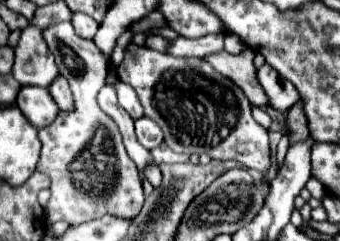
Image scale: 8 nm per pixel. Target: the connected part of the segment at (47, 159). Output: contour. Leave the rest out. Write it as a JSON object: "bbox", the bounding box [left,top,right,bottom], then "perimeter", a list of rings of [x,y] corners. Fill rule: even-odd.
{"bbox":[38,22,144,224],"perimeter":[[[70,22],[44,28],[44,40],[56,58],[60,74],[70,82],[76,106],[74,112],[60,112],[56,122],[38,132],[42,142],[38,170],[48,174],[52,180],[52,198],[46,206],[46,218],[48,222],[64,220],[68,224],[80,224],[110,214],[130,220],[144,204],[142,174],[128,158],[116,122],[106,116],[96,102],[96,94],[104,86],[108,72],[106,58],[96,50],[94,42],[76,36]]]}

